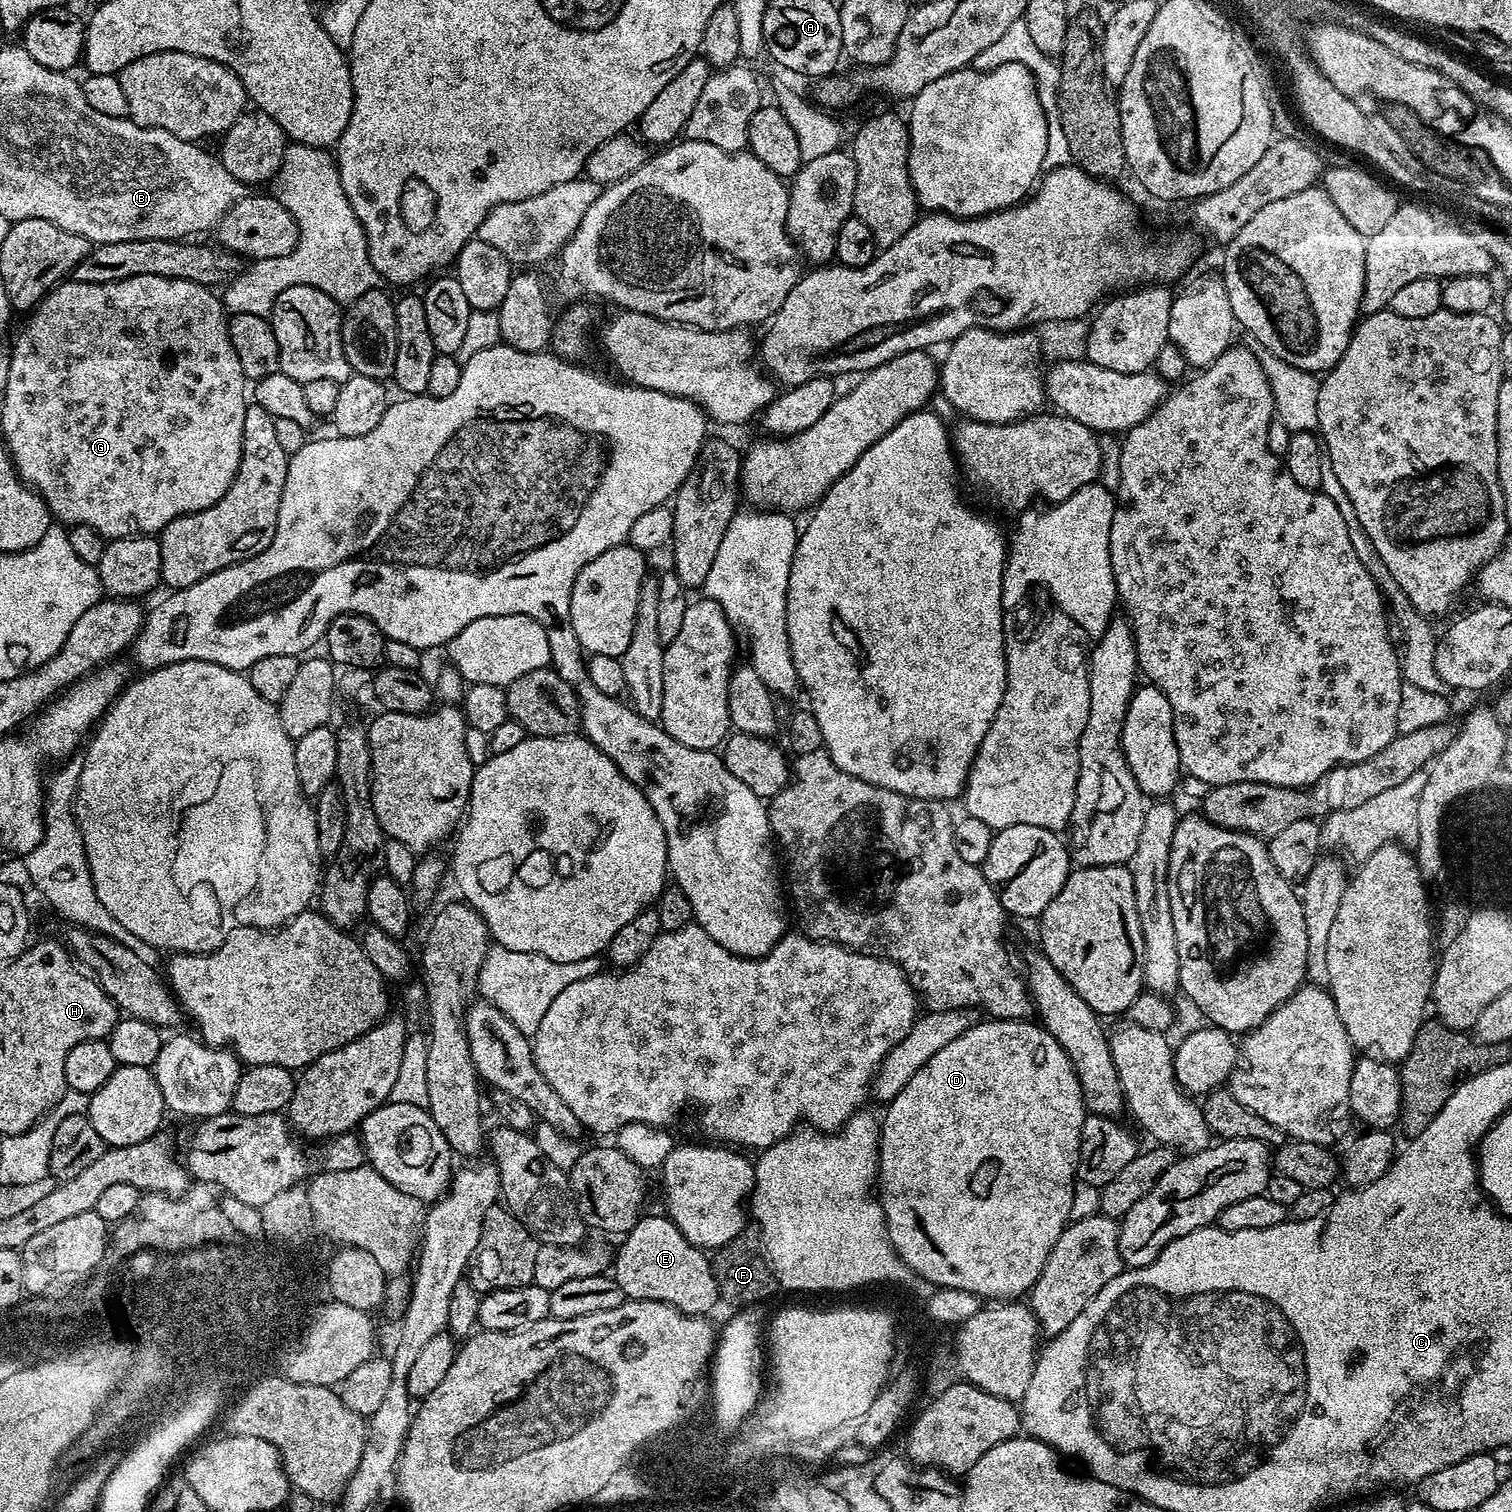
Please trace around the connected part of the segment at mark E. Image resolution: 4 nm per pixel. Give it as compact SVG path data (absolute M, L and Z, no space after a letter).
M641 1215L639 1222L623 1237L620 1249L614 1252L614 1278L618 1286L622 1286L625 1297L629 1300L653 1300L669 1304L671 1308L677 1308L679 1312L685 1312L688 1316L704 1316L708 1314L720 1300L719 1286L716 1284L713 1272L713 1261L701 1249L694 1247L678 1230L673 1220L667 1215L648 1216Z

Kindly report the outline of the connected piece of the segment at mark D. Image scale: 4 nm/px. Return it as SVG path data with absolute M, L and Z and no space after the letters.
M988 1018L985 1019L985 1021L985 1024L978 1024L978 1022L973 1023L964 1033L958 1035L958 1038L947 1043L946 1046L942 1047L942 1050L938 1050L938 1052L934 1054L912 1078L910 1078L906 1086L903 1086L901 1092L886 1104L880 1126L878 1199L881 1206L884 1207L888 1237L894 1246L896 1254L902 1258L902 1262L906 1262L906 1266L910 1266L910 1270L915 1272L917 1276L922 1277L923 1280L928 1280L936 1288L964 1290L988 1302L1012 1302L1017 1298L1023 1297L1020 1296L1023 1292L1024 1295L1031 1293L1034 1282L1038 1282L1038 1274L1042 1274L1042 1266L1046 1266L1046 1258L1050 1258L1050 1250L1054 1250L1054 1242L1058 1242L1058 1238L1063 1234L1066 1225L1070 1221L1070 1202L1074 1202L1074 1190L1072 1188L1078 1183L1076 1163L1080 1157L1080 1139L1082 1138L1082 1126L1084 1125L1086 1109L1084 1107L1084 1099L1082 1098L1082 1086L1074 1074L1074 1066L1070 1062L1066 1050L1062 1050L1062 1046L1058 1046L1058 1042L1043 1026L1036 1022L1028 1024L1032 1022L1029 1022L1027 1019L997 1020L995 1018Z

